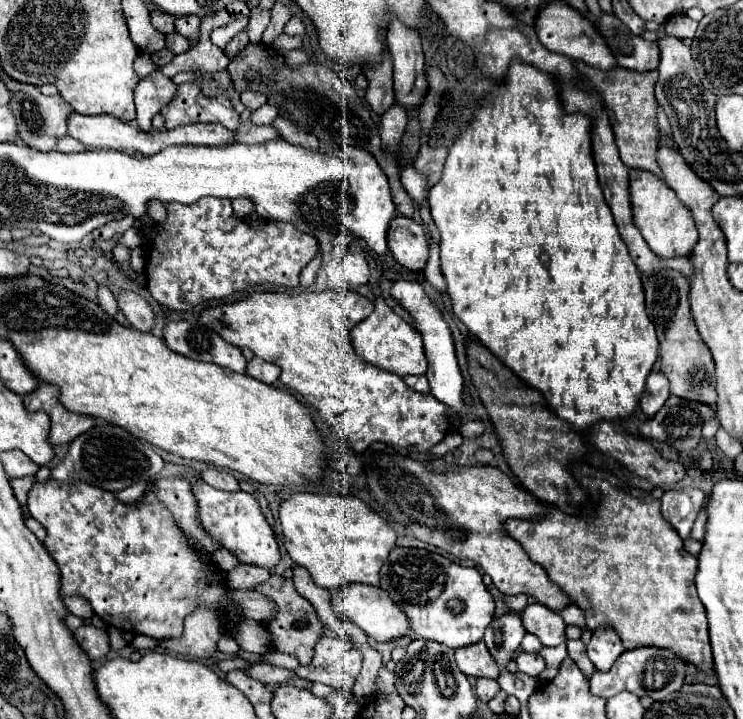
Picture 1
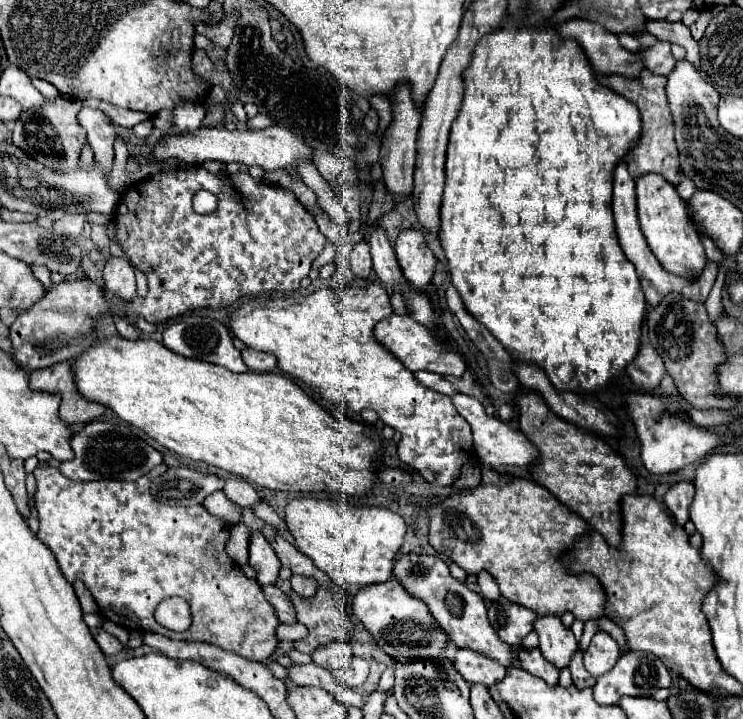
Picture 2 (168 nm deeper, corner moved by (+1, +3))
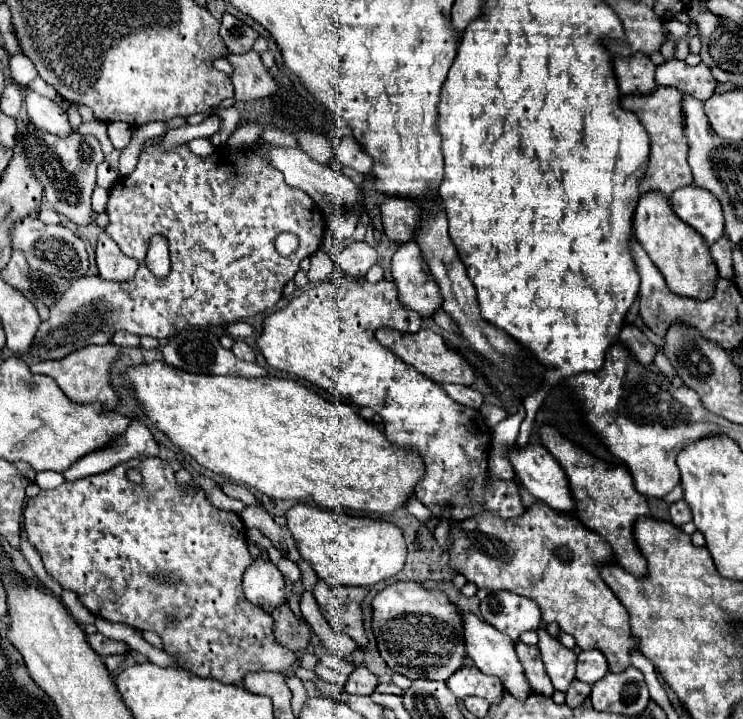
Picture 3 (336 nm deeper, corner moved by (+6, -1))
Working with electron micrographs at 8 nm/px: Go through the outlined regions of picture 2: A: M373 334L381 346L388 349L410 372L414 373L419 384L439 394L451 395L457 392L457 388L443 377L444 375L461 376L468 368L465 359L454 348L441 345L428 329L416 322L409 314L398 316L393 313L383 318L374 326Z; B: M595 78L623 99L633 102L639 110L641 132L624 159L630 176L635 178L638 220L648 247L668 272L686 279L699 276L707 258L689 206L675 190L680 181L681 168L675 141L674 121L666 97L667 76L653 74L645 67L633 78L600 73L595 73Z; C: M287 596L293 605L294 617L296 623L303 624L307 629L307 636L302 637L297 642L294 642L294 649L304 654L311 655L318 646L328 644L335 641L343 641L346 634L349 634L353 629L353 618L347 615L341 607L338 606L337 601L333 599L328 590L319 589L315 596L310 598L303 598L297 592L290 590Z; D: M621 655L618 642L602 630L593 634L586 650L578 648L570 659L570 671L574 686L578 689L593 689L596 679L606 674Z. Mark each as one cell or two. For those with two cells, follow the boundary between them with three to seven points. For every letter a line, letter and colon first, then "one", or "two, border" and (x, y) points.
A: two, border (414, 373), (418, 370), (424, 370), (439, 373), (443, 376)
B: two, border (635, 179), (644, 173), (653, 172), (658, 173), (675, 186)
C: one
D: two, border (583, 651), (583, 666), (595, 679)

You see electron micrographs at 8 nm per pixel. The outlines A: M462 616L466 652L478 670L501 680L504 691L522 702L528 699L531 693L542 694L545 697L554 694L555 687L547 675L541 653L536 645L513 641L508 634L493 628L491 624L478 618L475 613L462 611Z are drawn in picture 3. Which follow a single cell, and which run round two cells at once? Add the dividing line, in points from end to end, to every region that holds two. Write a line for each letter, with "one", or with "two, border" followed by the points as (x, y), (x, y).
A: two, border (516, 641), (514, 643), (516, 656), (523, 668), (524, 676), (534, 692)

